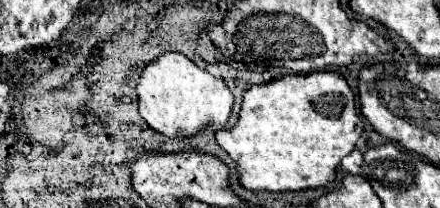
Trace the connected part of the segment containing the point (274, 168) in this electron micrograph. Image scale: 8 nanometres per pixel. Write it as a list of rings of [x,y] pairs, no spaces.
[[[316,71],[316,73],[310,73],[310,75],[284,75],[280,79],[272,79],[272,81],[264,83],[264,85],[250,87],[244,93],[244,101],[242,101],[242,109],[240,109],[240,115],[238,115],[238,123],[234,127],[230,127],[230,129],[218,129],[214,135],[216,135],[216,143],[238,165],[238,183],[244,189],[310,189],[310,187],[326,185],[326,183],[330,183],[334,179],[336,167],[342,161],[342,157],[346,157],[356,147],[356,141],[362,135],[362,127],[364,127],[362,119],[360,119],[360,115],[356,111],[356,97],[350,91],[346,79],[340,73],[336,73],[336,71]]]

